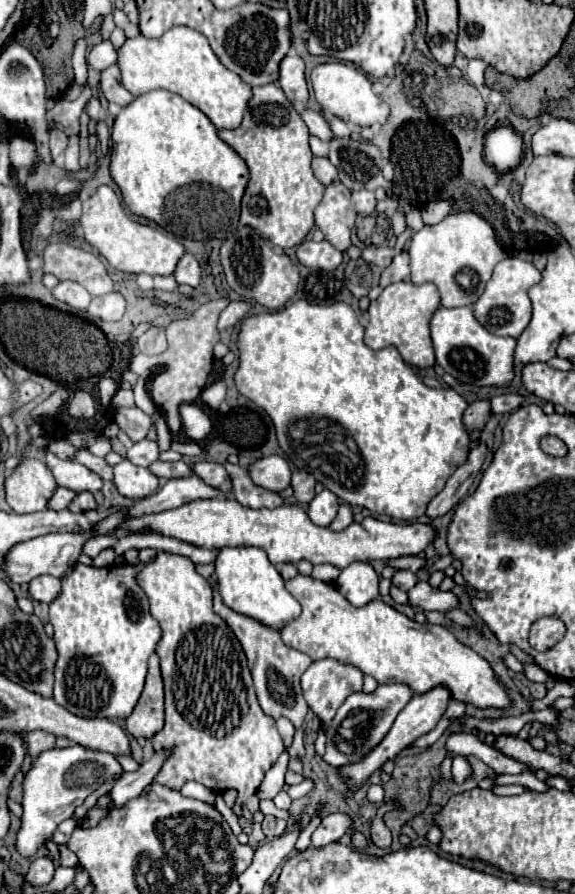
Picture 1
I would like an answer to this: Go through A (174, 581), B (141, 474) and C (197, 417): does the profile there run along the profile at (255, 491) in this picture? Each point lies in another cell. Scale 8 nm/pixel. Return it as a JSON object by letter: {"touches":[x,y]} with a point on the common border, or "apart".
{"A":"apart","B":"apart","C":"apart"}

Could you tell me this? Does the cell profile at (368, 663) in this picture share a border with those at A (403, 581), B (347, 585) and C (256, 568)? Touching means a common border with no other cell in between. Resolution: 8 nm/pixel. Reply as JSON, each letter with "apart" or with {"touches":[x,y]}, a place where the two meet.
{"A":"apart","B":{"touches":[350,602]},"C":{"touches":[296,600]}}

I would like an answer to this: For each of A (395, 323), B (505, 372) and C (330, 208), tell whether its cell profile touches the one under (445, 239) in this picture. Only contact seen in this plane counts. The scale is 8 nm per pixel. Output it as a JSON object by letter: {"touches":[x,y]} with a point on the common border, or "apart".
{"A":{"touches":[427,282]},"B":{"touches":[455,307]},"C":"apart"}

